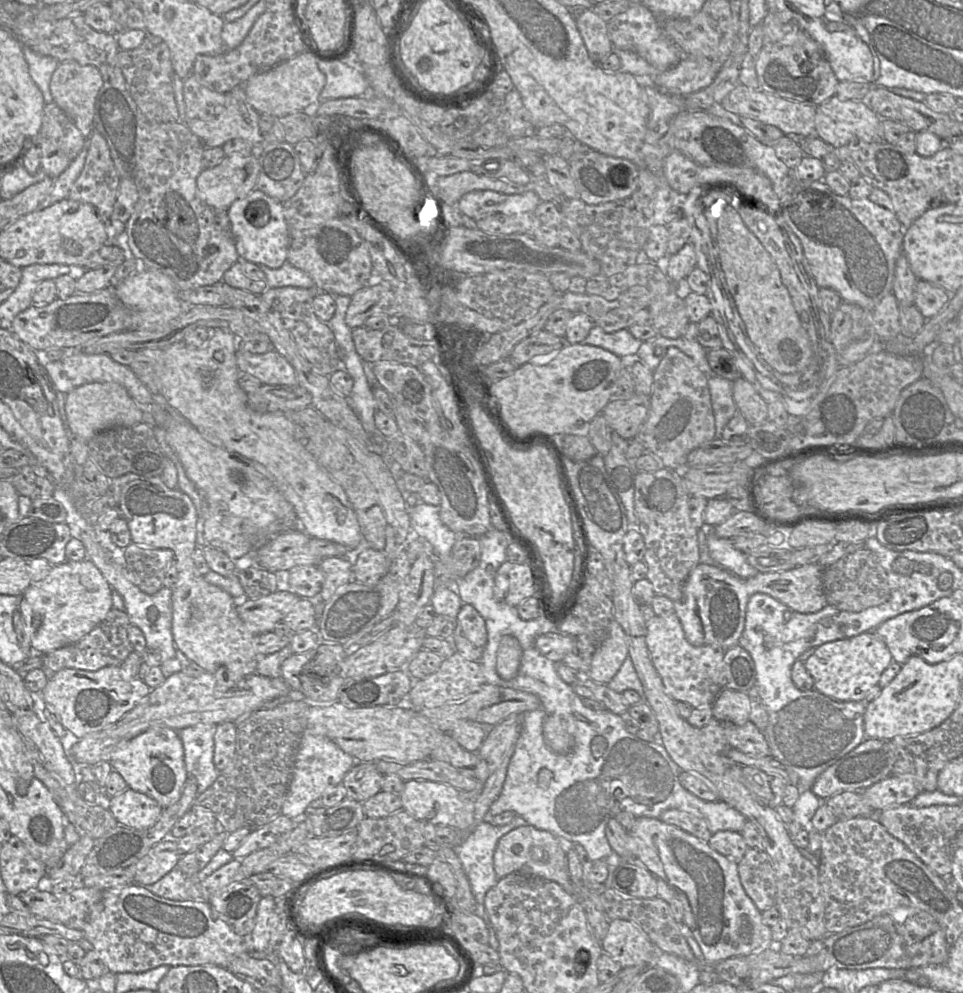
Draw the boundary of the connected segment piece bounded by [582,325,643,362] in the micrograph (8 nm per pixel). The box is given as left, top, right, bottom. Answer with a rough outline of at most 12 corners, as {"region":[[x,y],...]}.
{"region":[[594,325],[582,343],[626,360],[643,341],[628,329],[606,332]]}

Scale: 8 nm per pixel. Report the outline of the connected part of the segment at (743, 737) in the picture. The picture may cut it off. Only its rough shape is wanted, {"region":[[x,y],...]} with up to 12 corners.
{"region":[[750,721],[723,723],[730,748],[752,757],[770,756],[764,734]]}

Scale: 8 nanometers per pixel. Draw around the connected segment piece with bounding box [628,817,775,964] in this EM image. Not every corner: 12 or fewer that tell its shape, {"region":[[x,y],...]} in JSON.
{"region":[[657,818],[628,848],[677,893],[705,963],[775,946],[737,863]]}

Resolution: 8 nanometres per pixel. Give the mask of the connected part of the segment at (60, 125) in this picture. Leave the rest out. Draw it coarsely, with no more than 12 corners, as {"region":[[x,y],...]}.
{"region":[[54,102],[43,109],[35,145],[57,178],[86,138]]}

